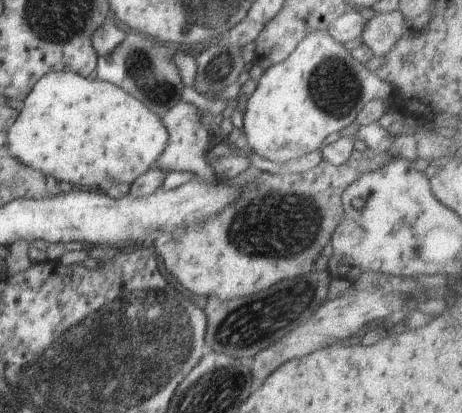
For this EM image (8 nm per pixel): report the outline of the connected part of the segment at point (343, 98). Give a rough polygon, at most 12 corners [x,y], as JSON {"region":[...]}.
{"region":[[328,30],[264,70],[243,116],[285,164],[355,122],[390,83]]}

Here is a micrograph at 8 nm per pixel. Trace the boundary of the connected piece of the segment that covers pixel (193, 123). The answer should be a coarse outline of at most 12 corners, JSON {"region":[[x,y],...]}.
{"region":[[180,101],[164,116],[168,144],[158,159],[166,172],[187,170],[215,182],[207,163],[207,124]]}

